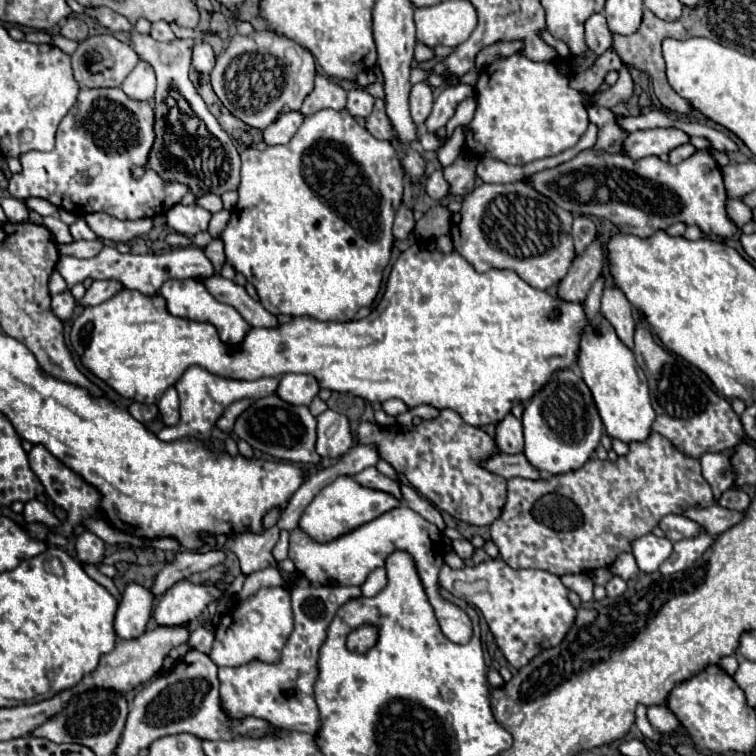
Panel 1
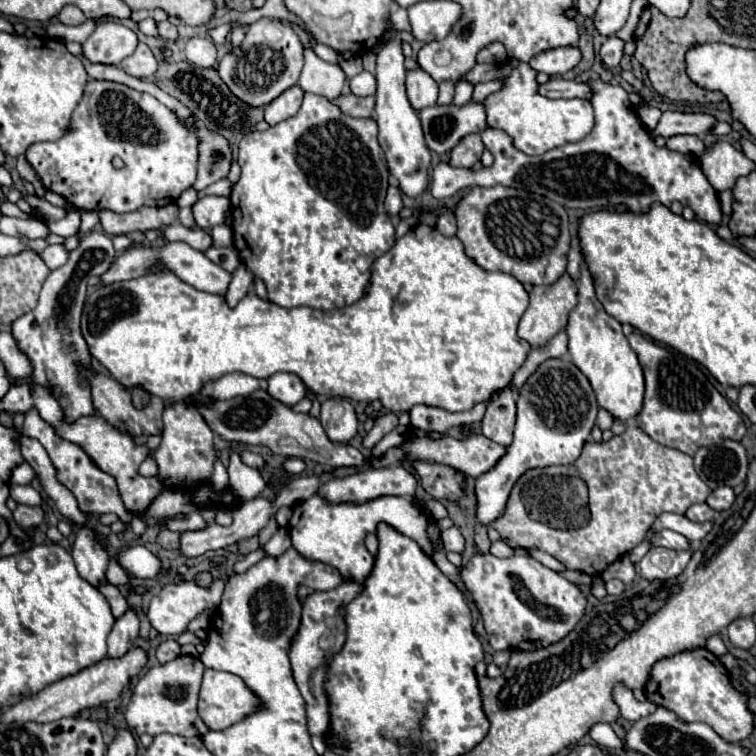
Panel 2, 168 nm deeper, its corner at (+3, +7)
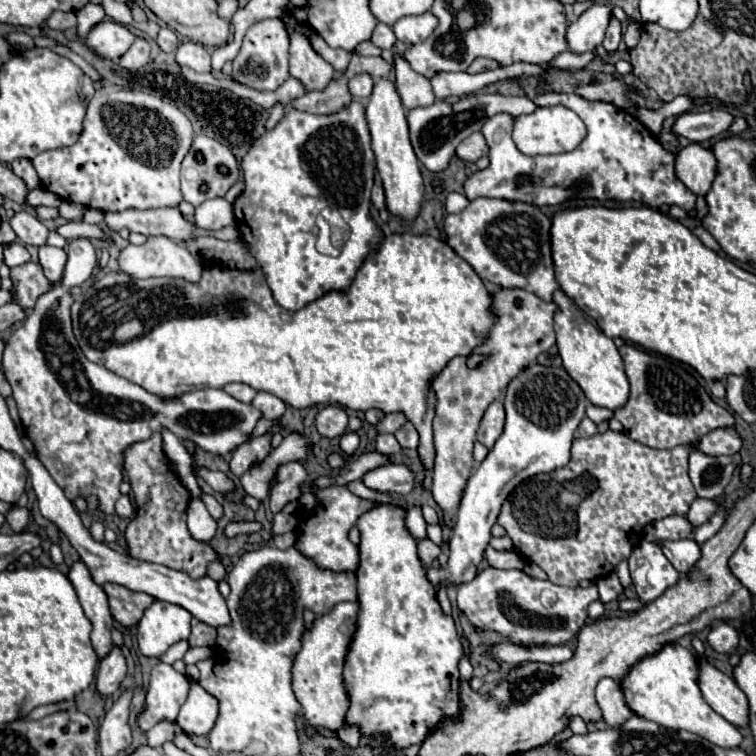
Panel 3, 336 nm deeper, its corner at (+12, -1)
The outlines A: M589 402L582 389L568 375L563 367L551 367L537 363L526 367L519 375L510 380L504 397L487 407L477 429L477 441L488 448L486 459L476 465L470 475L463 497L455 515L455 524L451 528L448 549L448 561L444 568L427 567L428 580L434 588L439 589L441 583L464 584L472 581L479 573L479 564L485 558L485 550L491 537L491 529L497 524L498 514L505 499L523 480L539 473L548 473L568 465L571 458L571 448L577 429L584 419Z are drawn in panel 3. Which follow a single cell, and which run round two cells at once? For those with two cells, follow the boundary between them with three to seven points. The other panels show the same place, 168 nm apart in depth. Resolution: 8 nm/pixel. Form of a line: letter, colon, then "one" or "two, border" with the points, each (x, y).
A: two, border (502, 399), (504, 408), (503, 429), (499, 437), (488, 449)

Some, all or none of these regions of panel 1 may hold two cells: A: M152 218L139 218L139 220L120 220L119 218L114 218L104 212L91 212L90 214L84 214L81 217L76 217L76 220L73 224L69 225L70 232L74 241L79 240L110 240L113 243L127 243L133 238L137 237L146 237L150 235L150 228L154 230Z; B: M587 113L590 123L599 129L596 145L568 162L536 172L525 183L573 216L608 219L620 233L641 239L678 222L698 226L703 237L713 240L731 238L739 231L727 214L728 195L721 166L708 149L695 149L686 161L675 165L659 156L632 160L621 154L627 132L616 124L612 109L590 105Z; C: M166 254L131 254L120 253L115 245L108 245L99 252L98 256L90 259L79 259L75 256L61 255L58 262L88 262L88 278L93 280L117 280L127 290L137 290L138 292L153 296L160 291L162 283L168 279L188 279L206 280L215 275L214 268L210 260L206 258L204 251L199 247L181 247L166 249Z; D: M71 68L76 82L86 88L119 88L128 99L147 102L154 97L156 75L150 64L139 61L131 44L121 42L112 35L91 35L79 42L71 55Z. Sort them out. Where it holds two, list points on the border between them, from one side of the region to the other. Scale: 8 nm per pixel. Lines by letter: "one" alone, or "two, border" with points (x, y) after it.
A: two, border (80, 217), (89, 227), (98, 238)
B: one
C: one
D: two, border (138, 60), (121, 83), (121, 87)

